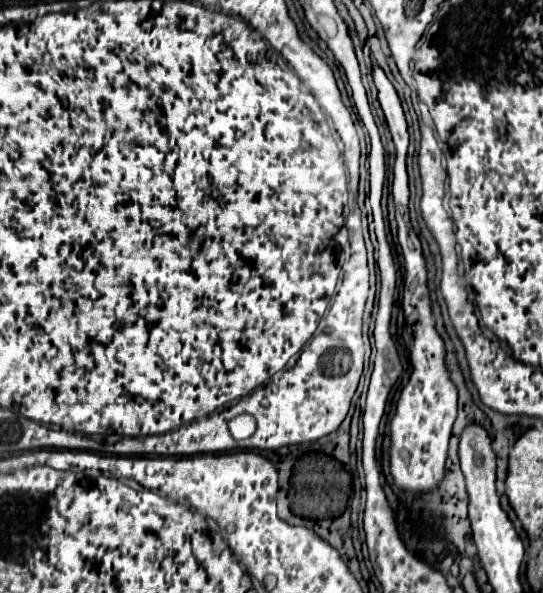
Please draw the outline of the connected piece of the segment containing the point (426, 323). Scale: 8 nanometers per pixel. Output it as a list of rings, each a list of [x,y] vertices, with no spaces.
[[[374,66],[374,82],[378,86],[378,100],[384,110],[388,128],[392,132],[394,144],[396,144],[396,164],[394,164],[394,182],[392,182],[392,194],[394,194],[394,208],[396,208],[396,222],[398,222],[398,242],[404,256],[404,300],[402,310],[404,312],[416,312],[418,320],[414,326],[408,326],[404,330],[404,342],[410,350],[410,364],[412,364],[412,378],[404,386],[396,416],[390,422],[390,472],[398,486],[408,488],[412,492],[422,492],[426,488],[438,486],[444,476],[444,462],[448,454],[448,440],[452,436],[452,426],[456,420],[456,386],[450,380],[450,370],[446,366],[446,348],[444,340],[436,332],[436,320],[430,306],[430,292],[428,292],[428,268],[426,258],[422,254],[422,244],[418,236],[414,234],[414,228],[410,224],[410,188],[408,188],[408,172],[406,172],[406,152],[408,152],[408,124],[406,116],[400,104],[400,98],[392,86],[392,82],[386,78],[386,74]]]

